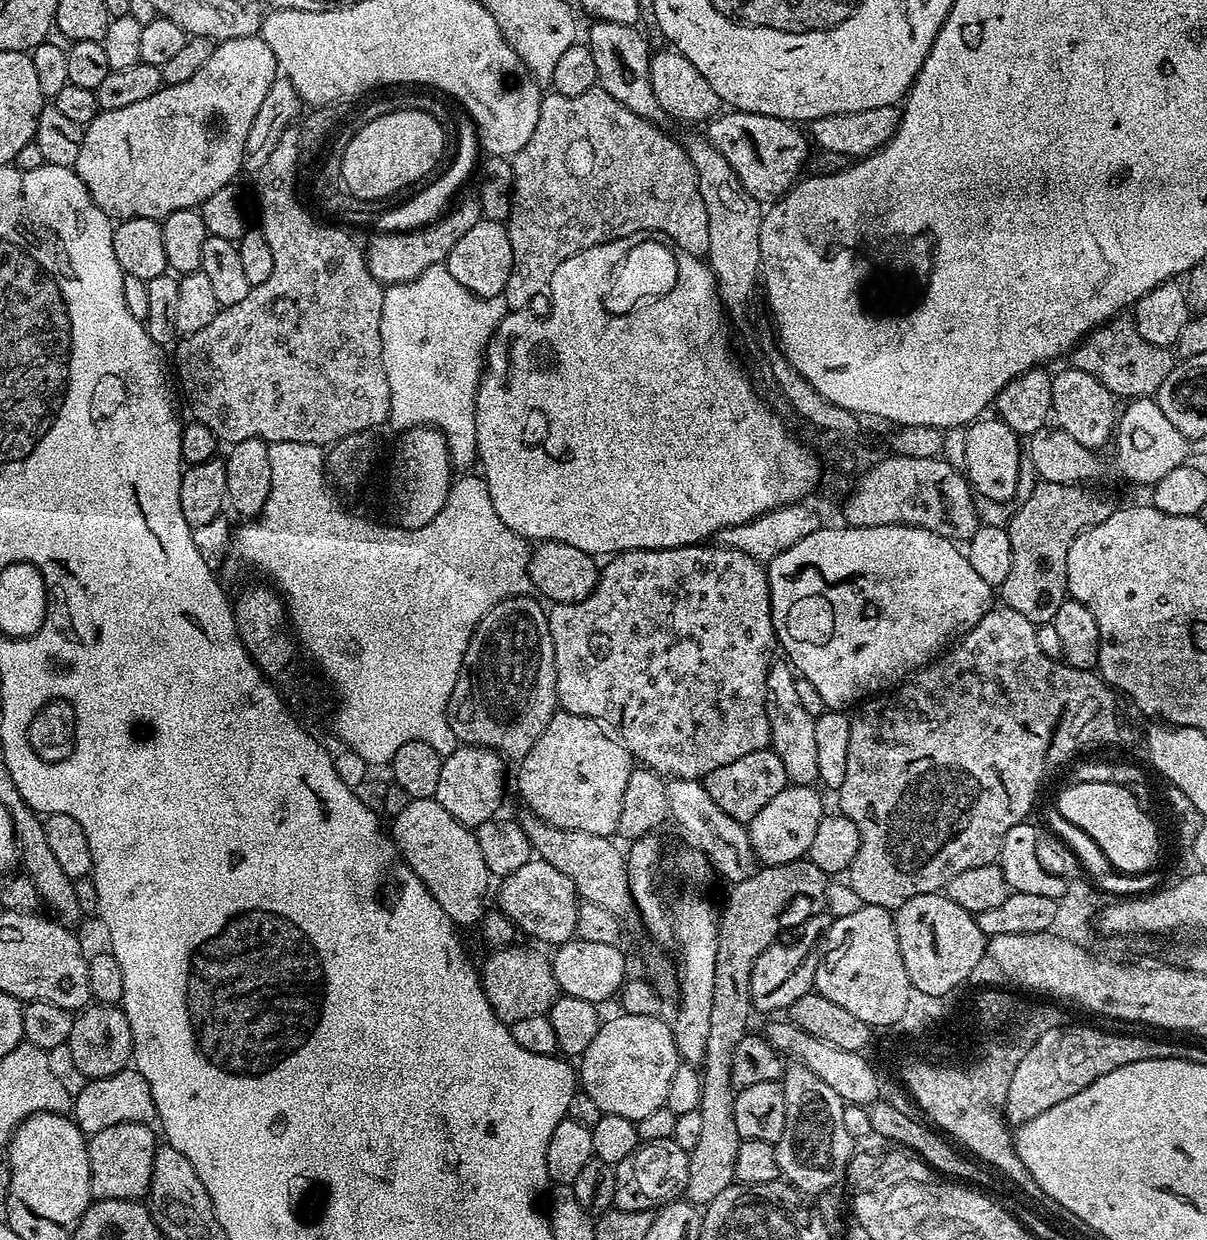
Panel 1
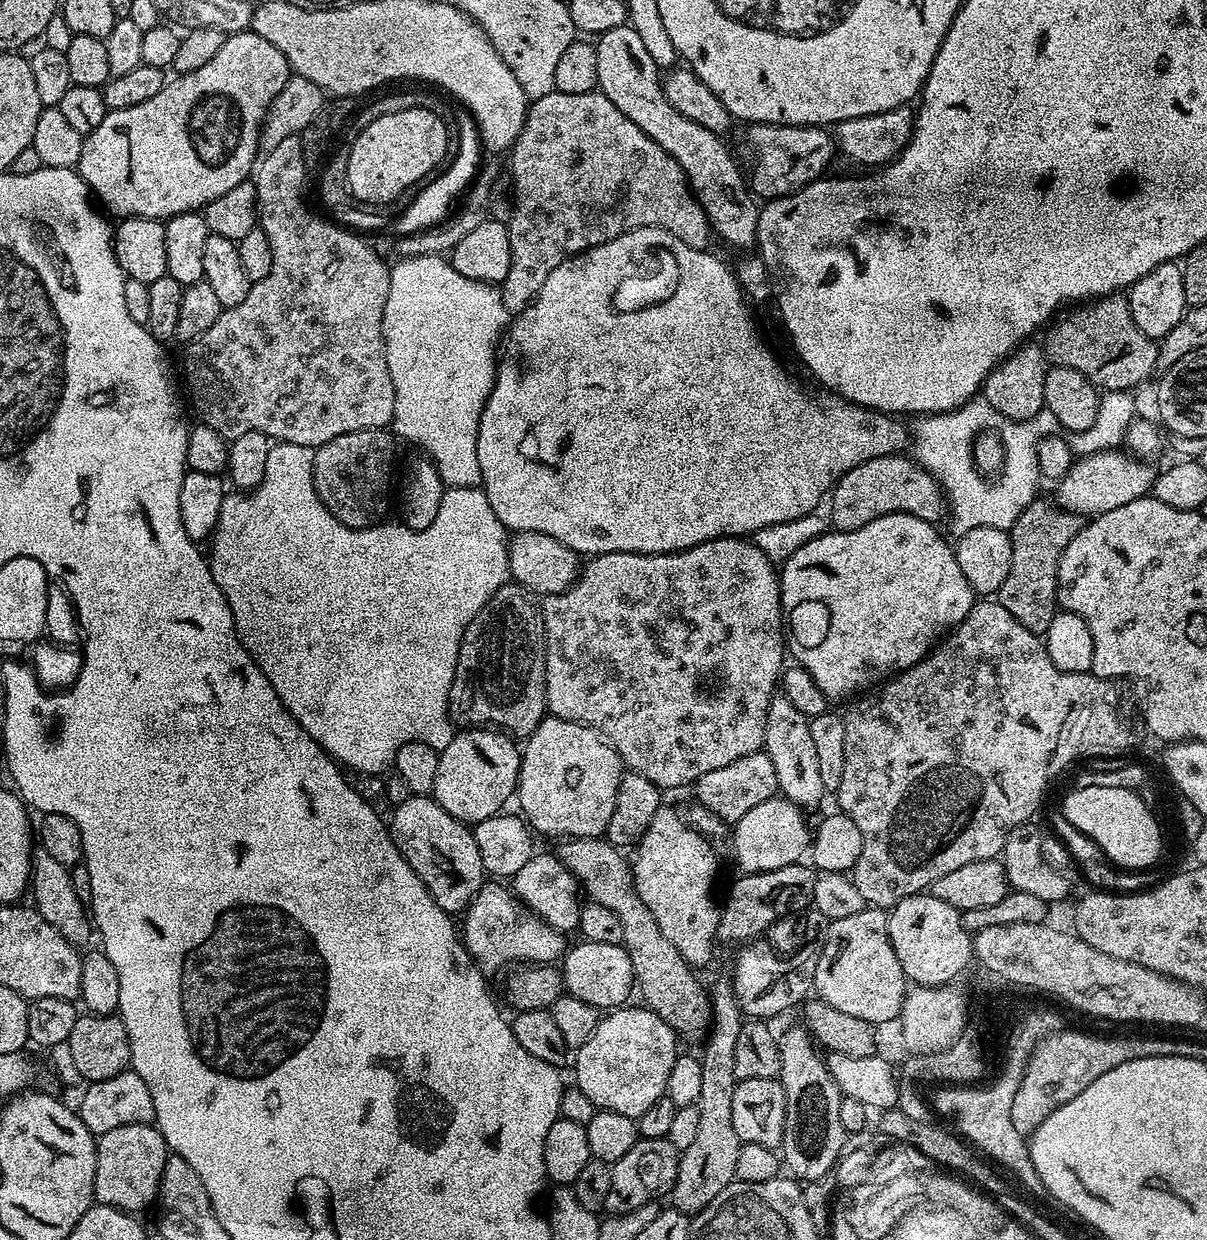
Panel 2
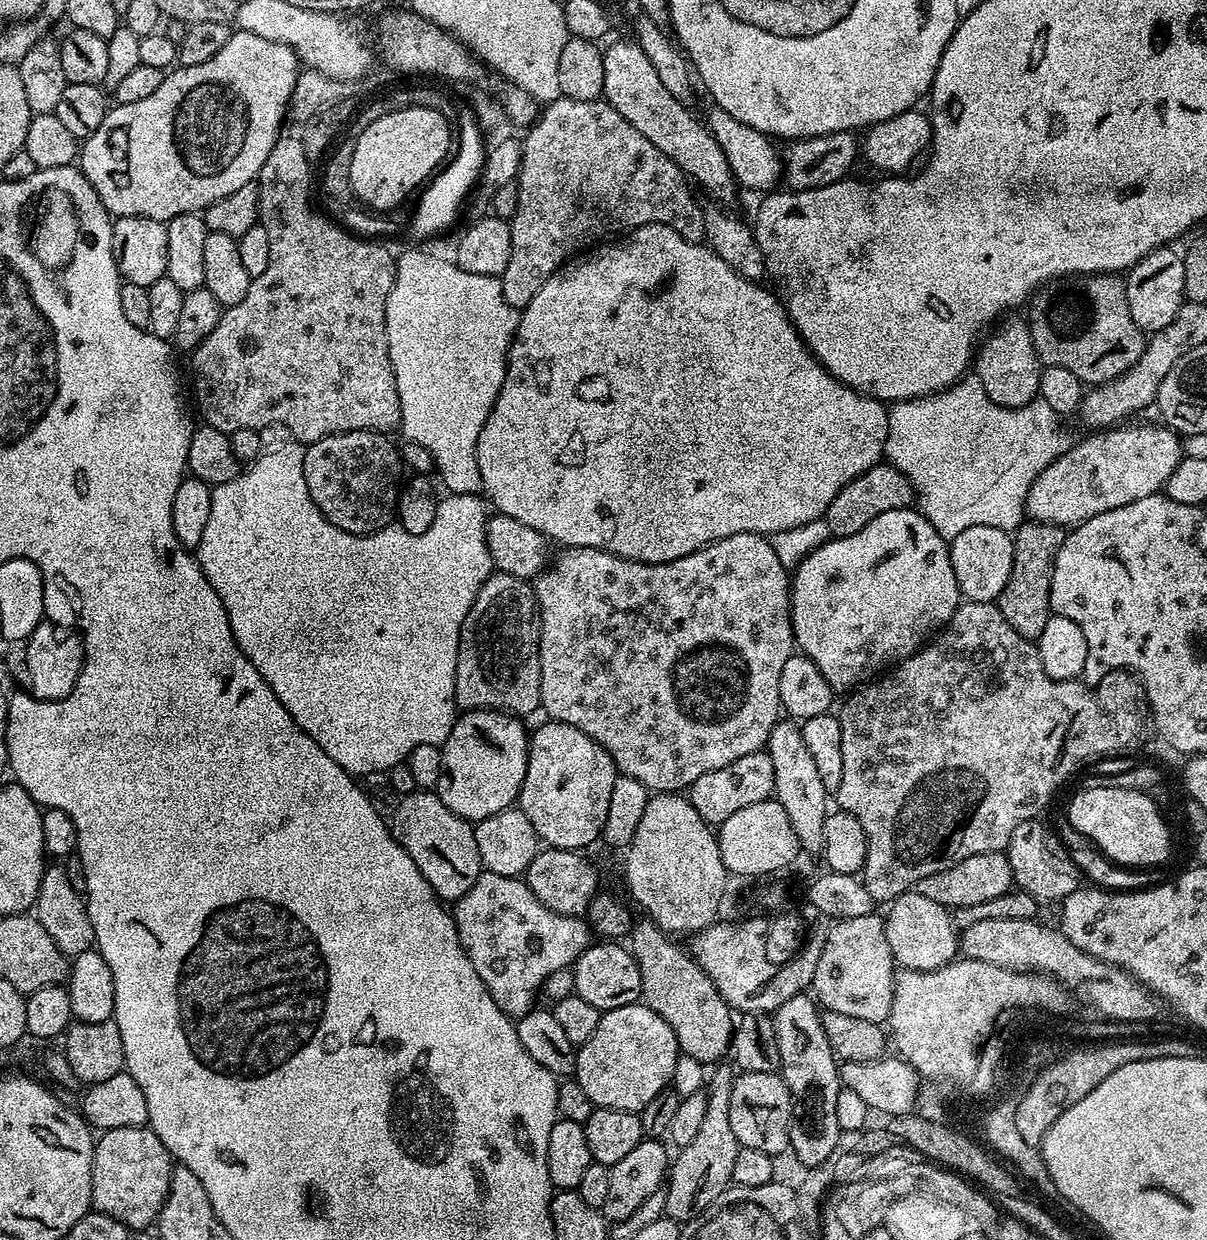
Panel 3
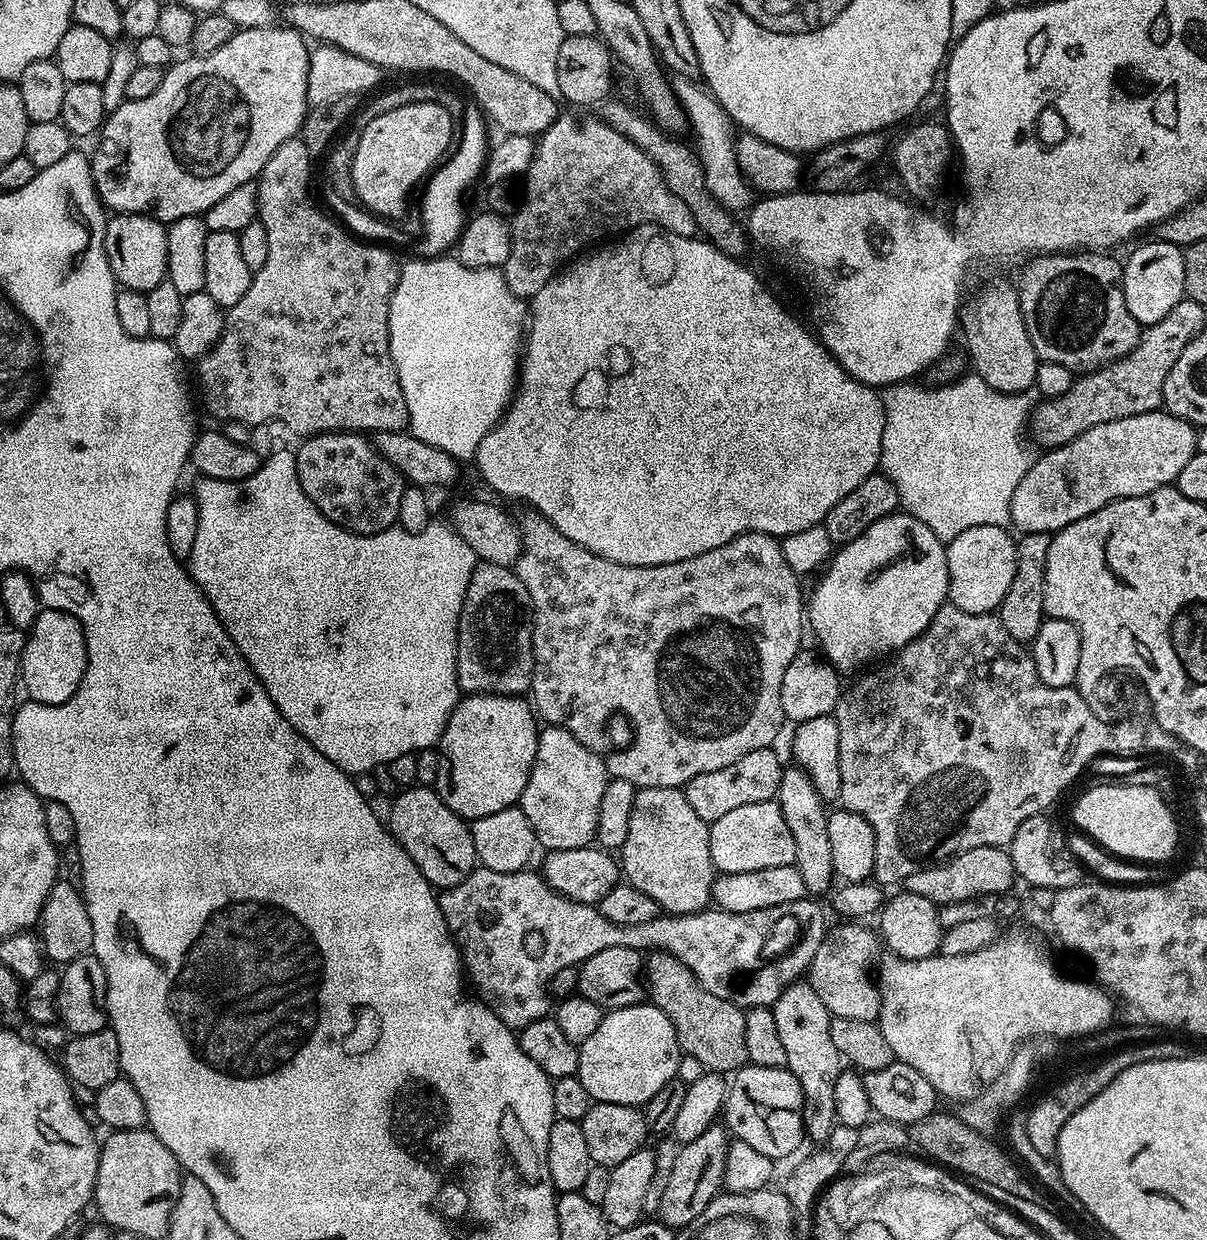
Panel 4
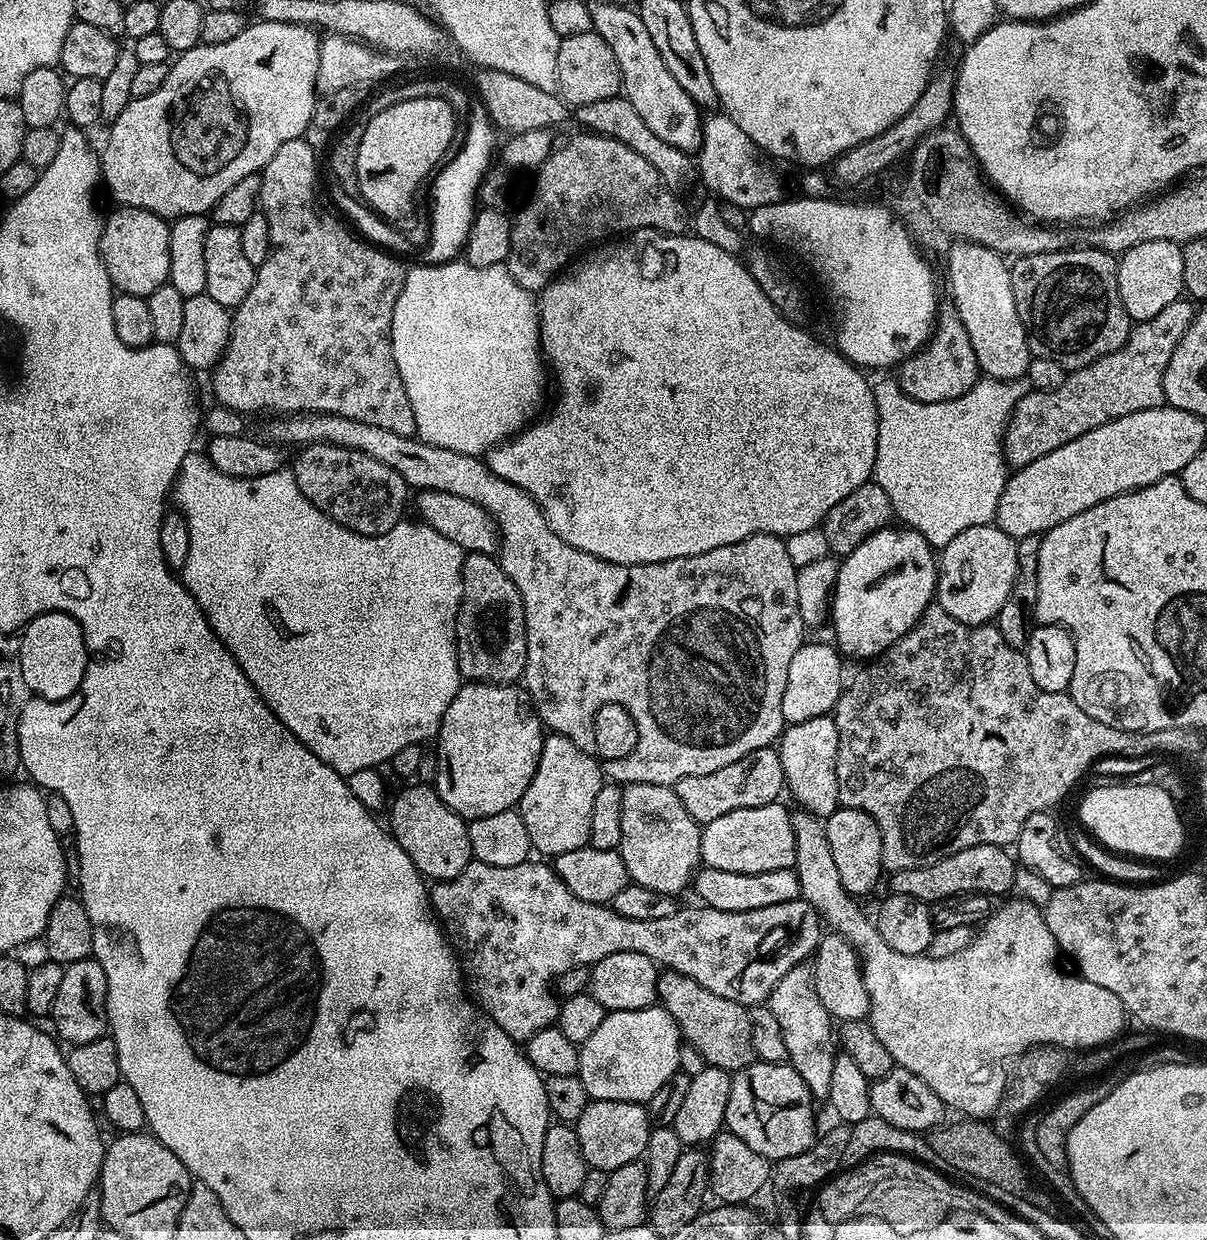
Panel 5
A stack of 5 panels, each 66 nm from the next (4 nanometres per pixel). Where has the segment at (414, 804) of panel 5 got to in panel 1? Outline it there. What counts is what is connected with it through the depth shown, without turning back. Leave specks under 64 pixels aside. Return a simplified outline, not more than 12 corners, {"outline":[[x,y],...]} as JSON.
{"outline":[[434,798],[390,835],[457,926],[485,915],[476,833]]}

